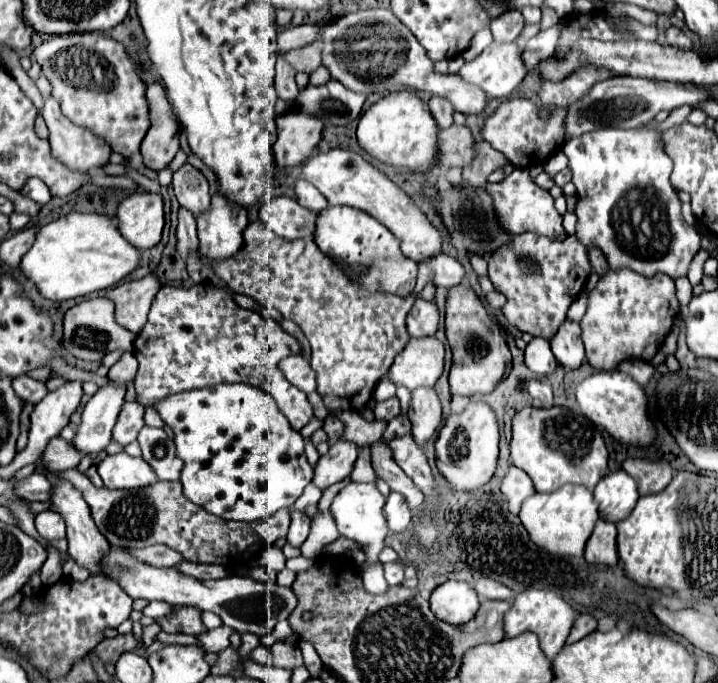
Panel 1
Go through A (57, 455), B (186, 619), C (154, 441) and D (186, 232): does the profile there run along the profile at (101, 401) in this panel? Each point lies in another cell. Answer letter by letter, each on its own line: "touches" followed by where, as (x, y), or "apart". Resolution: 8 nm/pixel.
A: touches (78, 448)
B: apart
C: apart
D: apart

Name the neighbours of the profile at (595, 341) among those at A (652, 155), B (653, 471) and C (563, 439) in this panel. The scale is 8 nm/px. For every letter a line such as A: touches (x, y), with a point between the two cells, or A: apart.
A: touches (640, 272)
B: apart
C: apart

